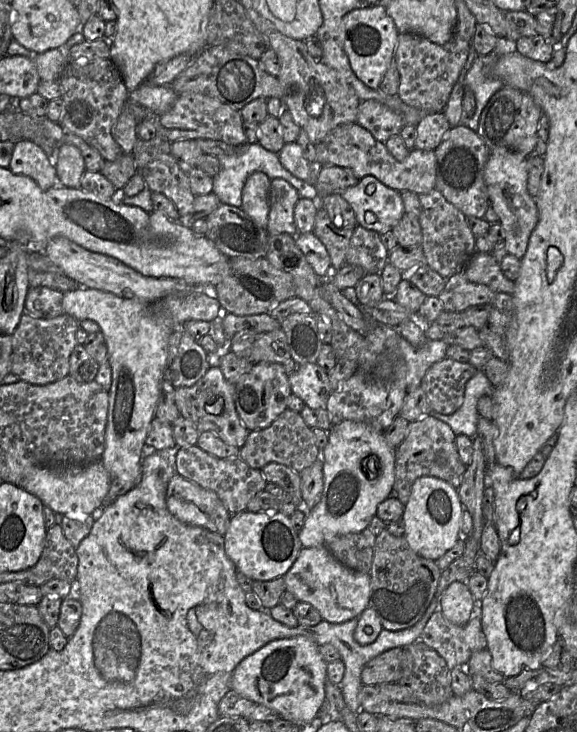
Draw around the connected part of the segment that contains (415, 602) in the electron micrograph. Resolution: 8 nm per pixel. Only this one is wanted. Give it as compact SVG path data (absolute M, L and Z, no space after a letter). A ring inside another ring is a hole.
M385 525L376 535L369 573L369 607L377 613L383 628L398 631L415 625L423 617L436 593L441 572L436 561L416 554L404 537L392 535Z

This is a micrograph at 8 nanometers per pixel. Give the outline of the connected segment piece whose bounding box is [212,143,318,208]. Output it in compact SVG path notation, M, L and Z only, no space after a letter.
M258 143L235 147L237 147L237 150L233 154L217 157L220 162L220 170L218 174L212 178L212 191L222 204L241 208L242 190L245 181L249 175L258 171L265 173L271 180L275 178L286 180L298 191L301 198L315 199L317 197L318 191L316 186L293 176L286 170L279 161L278 153L268 151Z

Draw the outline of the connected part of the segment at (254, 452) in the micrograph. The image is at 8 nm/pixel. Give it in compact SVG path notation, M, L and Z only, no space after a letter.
M286 408L268 427L249 431L246 442L240 448L239 457L258 470L275 462L300 473L321 458L321 450L316 445L313 429L305 423L300 412Z

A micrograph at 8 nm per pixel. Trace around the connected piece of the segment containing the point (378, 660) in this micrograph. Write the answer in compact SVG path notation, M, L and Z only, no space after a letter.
M403 647L389 649L367 662L361 673L363 685L397 682L402 673Z

